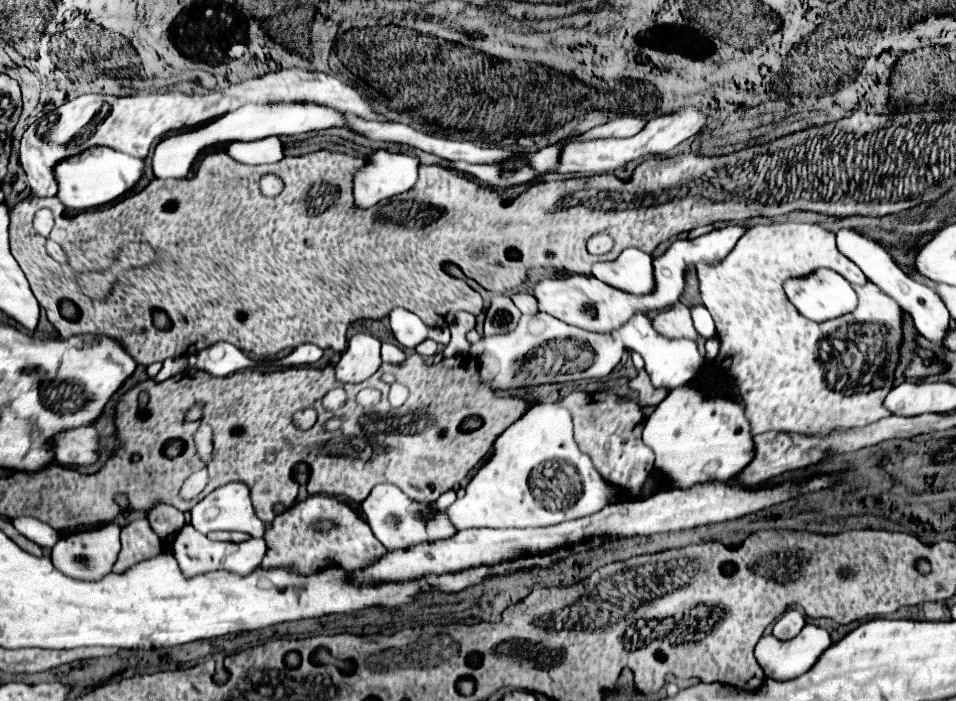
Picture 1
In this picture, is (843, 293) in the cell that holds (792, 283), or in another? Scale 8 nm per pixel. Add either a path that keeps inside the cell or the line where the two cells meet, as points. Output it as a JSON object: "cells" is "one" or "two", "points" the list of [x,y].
{"cells":"one","points":[[809,289]]}

